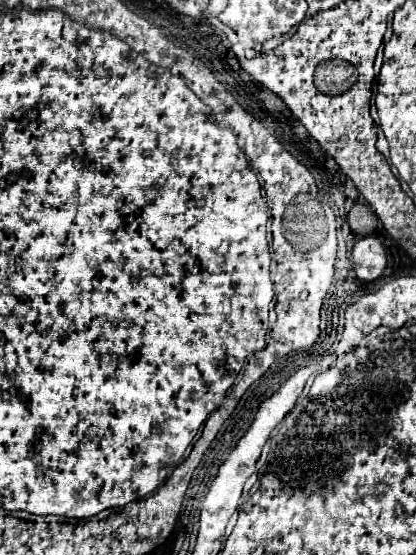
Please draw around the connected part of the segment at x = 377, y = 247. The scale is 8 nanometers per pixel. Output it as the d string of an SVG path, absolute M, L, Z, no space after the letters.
M372 235L358 239L352 249L352 265L358 280L365 283L376 281L386 269L384 245Z

